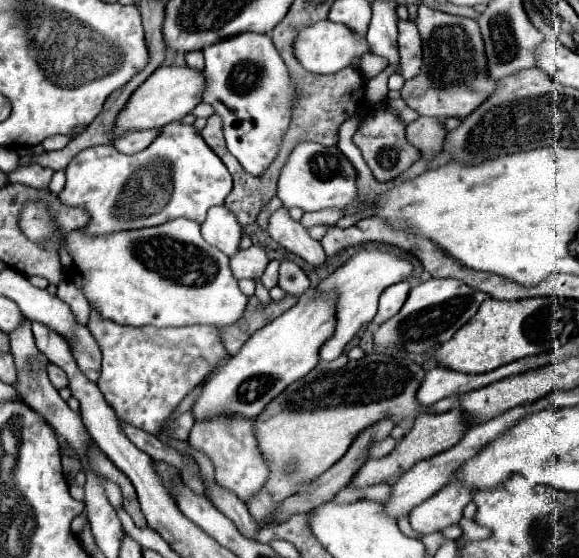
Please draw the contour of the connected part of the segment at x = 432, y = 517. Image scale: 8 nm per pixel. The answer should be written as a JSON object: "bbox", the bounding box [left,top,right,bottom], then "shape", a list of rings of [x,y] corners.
{"bbox":[409,482,471,534],"shape":[[[451,482],[441,488],[433,498],[415,506],[409,514],[409,522],[415,532],[431,534],[441,532],[447,526],[459,524],[463,518],[463,508],[471,502],[471,492],[459,482]]]}

